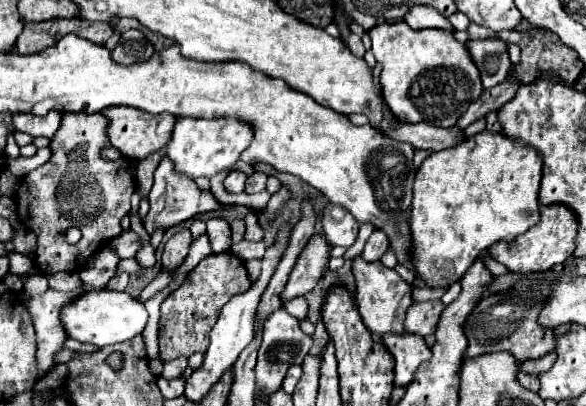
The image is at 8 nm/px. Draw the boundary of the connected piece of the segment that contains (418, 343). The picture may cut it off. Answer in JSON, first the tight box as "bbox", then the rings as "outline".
{"bbox":[382,334,432,386],"outline":[[[384,334],[382,344],[396,360],[396,386],[408,386],[414,380],[418,366],[432,356],[424,336],[418,334]]]}

